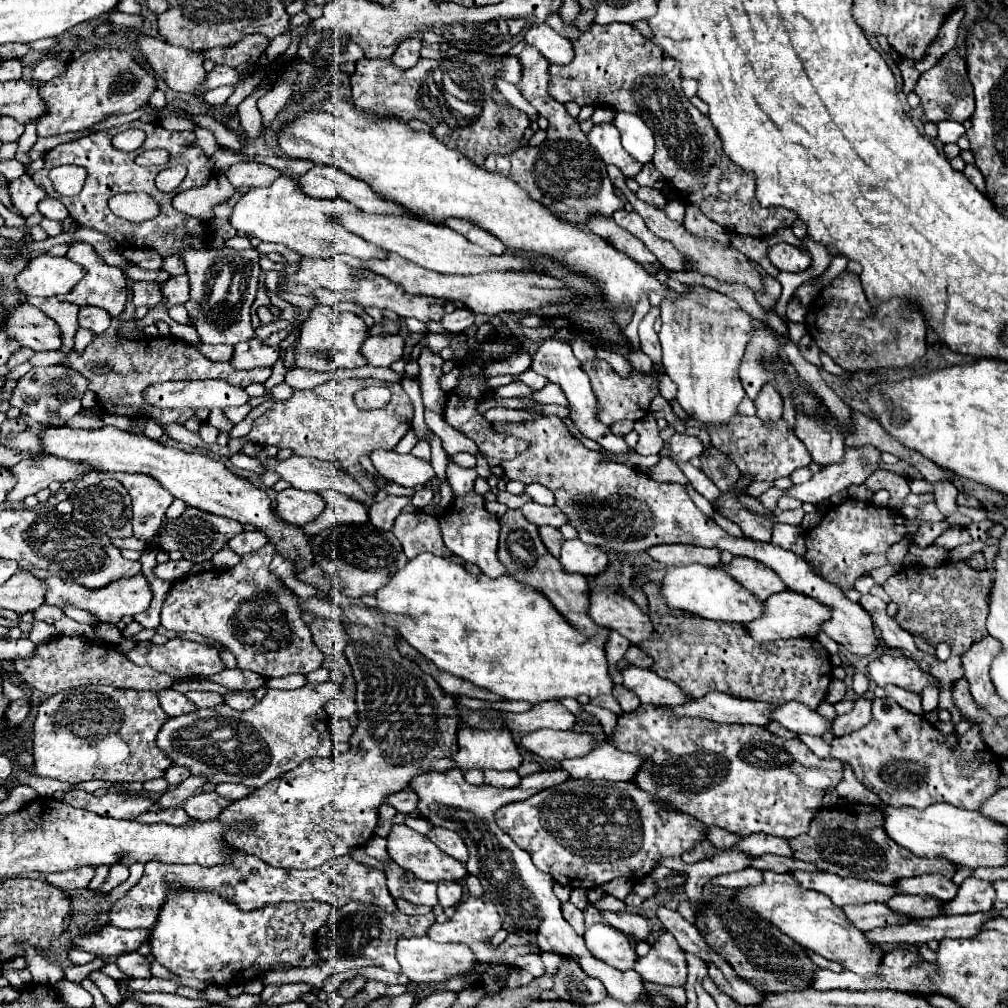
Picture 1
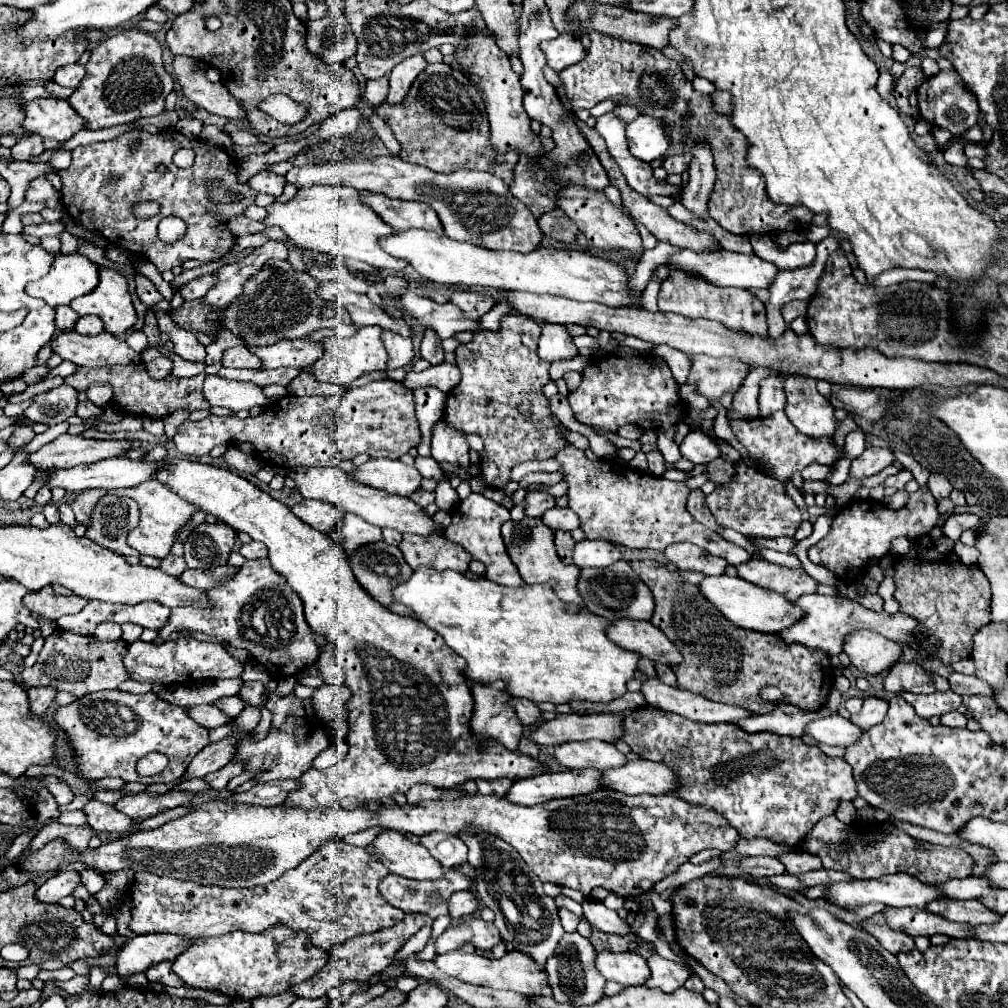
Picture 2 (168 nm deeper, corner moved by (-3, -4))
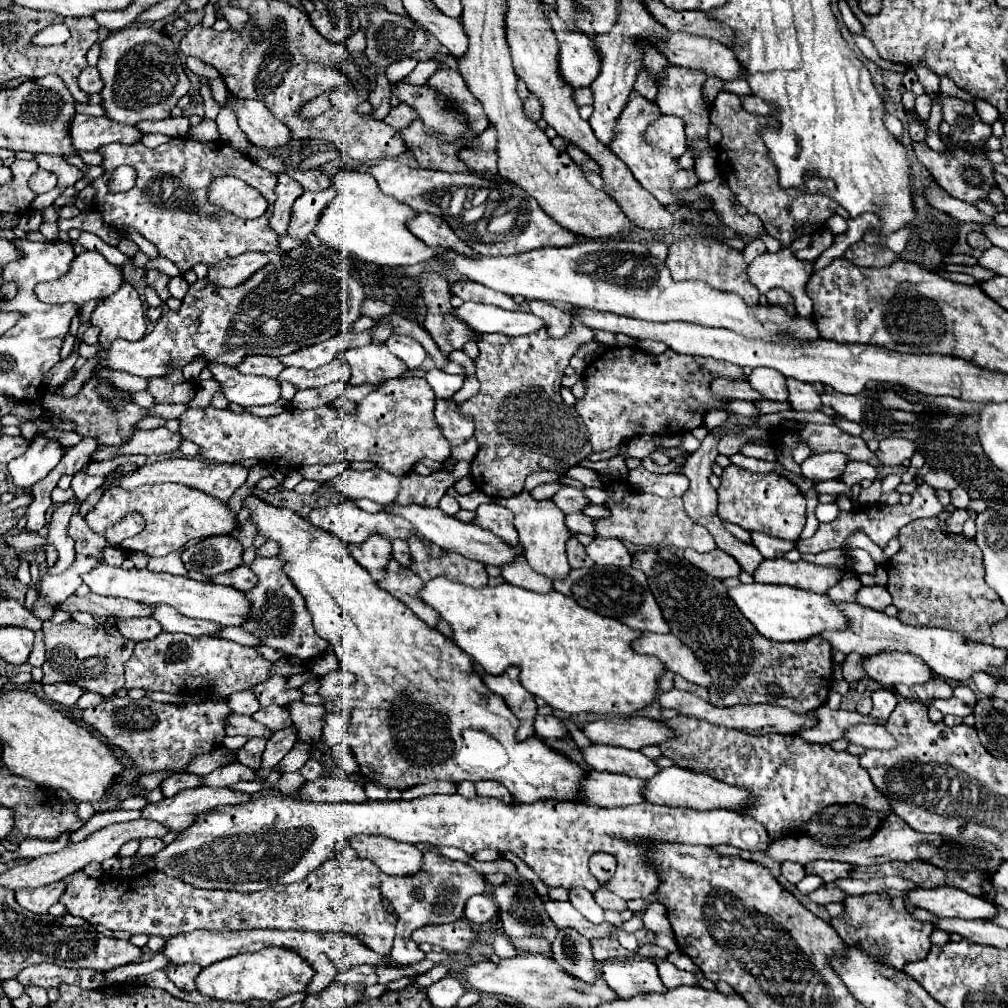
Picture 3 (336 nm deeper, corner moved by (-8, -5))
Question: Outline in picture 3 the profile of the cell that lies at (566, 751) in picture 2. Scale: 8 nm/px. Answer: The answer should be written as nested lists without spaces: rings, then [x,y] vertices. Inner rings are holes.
[[[593,743],[587,747],[581,747],[581,755],[585,765],[595,771],[621,773],[621,775],[639,777],[639,779],[649,779],[659,771],[659,767],[643,753],[631,751],[625,747],[605,747],[605,745]]]

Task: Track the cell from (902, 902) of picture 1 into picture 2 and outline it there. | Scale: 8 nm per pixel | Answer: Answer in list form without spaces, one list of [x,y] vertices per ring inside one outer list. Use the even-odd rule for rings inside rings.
[[[942,898],[942,900],[930,902],[928,910],[938,914],[938,916],[944,916],[952,922],[968,922],[968,924],[974,924],[974,926],[978,926],[978,924],[996,924],[1002,918],[1002,914],[988,910],[984,904],[980,904],[976,900],[962,902],[962,900]]]

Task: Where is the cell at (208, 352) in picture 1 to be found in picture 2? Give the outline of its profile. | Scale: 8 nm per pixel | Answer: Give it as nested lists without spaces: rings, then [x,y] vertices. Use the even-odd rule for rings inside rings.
[[[234,346],[234,348],[224,350],[222,364],[226,368],[252,368],[252,370],[262,368],[262,360],[254,356],[250,350],[246,350],[244,346]]]

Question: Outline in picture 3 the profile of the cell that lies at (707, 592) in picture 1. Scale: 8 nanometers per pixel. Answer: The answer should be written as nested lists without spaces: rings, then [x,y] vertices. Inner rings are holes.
[[[737,585],[729,587],[729,597],[739,607],[739,611],[755,625],[755,629],[771,639],[771,641],[801,641],[813,635],[819,635],[827,629],[843,629],[847,625],[841,611],[837,611],[835,603],[829,595],[817,595],[813,591],[803,591],[785,585]]]

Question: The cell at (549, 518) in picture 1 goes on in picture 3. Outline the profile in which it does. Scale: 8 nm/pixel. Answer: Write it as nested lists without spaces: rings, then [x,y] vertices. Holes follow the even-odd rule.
[[[569,513],[569,515],[565,515],[565,525],[567,525],[567,529],[569,529],[573,535],[585,533],[585,535],[593,535],[593,537],[595,537],[593,519],[589,519],[589,517],[583,515],[583,513]]]

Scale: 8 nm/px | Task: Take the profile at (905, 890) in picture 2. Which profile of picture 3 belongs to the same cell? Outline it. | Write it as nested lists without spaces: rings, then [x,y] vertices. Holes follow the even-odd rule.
[[[915,887],[905,891],[907,901],[913,907],[931,911],[935,917],[959,917],[959,919],[989,919],[997,913],[995,905],[987,903],[983,897],[957,891],[955,887]]]

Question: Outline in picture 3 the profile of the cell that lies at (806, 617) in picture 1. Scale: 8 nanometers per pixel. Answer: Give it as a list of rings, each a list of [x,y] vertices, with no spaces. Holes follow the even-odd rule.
[[[835,603],[841,613],[847,619],[847,627],[841,631],[825,631],[821,633],[823,639],[829,639],[833,651],[841,651],[845,655],[859,653],[859,655],[871,655],[879,651],[903,651],[921,657],[935,675],[943,679],[955,679],[955,681],[967,681],[975,671],[987,671],[989,665],[1001,665],[1005,663],[1005,651],[983,645],[975,641],[965,641],[959,633],[939,629],[939,627],[913,627],[907,623],[901,623],[897,617],[889,617],[883,611],[873,611],[869,607],[861,607],[859,603]]]

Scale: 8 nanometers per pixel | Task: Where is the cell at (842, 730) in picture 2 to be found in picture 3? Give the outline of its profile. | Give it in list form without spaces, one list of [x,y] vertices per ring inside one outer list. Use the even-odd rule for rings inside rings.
[[[853,725],[845,731],[843,739],[865,749],[891,749],[895,745],[895,739],[883,725]]]

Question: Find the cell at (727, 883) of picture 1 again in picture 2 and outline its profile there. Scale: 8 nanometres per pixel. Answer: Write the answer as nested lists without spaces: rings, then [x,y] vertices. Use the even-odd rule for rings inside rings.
[[[782,874],[782,876],[772,876],[770,882],[776,886],[776,888],[784,888],[784,890],[790,890],[790,892],[804,892],[808,886],[800,884],[796,876],[792,874]]]

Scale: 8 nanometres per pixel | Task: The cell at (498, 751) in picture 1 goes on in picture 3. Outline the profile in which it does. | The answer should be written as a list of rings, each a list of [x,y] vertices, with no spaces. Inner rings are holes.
[[[475,665],[475,669],[479,671],[489,691],[501,695],[505,699],[505,705],[521,721],[517,729],[517,739],[525,741],[527,737],[533,737],[535,735],[533,719],[537,715],[537,705],[535,705],[535,697],[529,691],[525,691],[525,687],[519,683],[519,669],[509,667],[509,671],[505,671],[503,675],[489,675],[479,665]]]

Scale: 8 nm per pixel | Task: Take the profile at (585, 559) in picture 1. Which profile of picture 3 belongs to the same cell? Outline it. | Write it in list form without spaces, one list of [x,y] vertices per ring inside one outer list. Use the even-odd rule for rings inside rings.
[[[595,537],[593,543],[589,543],[585,547],[585,551],[597,565],[615,565],[615,567],[631,565],[631,555],[619,539],[599,539],[599,537]]]

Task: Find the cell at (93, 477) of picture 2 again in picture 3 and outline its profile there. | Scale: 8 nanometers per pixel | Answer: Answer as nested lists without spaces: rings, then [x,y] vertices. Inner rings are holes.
[[[181,457],[181,459],[163,459],[163,461],[155,461],[155,463],[147,463],[143,467],[137,467],[135,471],[123,473],[119,477],[115,477],[111,483],[115,487],[121,487],[125,491],[133,491],[135,487],[147,485],[147,483],[179,483],[179,485],[187,485],[193,489],[199,489],[207,495],[213,495],[215,499],[223,499],[227,501],[235,489],[239,489],[245,481],[247,481],[247,469],[241,467],[239,463],[209,463],[201,457]]]

